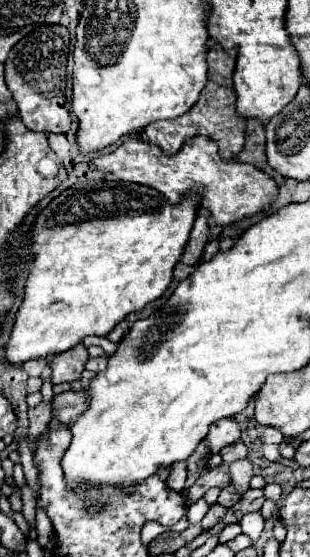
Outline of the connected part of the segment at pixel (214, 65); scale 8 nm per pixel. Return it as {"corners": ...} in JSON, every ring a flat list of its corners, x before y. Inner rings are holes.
{"corners":[[213,45,207,53,207,65,209,65,209,75,207,75,207,85,201,91,201,97,189,113,169,121,169,125,159,125,155,121,153,125,145,127,145,137,149,143,161,147,165,155,175,155,181,151,187,139,205,135,213,139,219,145,219,153,223,161,235,159,235,155,243,149,243,139,245,139,245,119,235,113,235,93,233,93,233,69,235,69,235,55,225,53,219,45]]}

